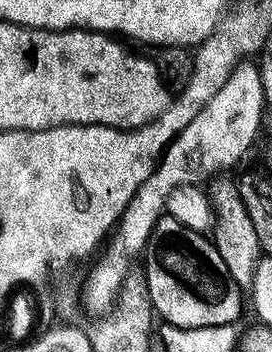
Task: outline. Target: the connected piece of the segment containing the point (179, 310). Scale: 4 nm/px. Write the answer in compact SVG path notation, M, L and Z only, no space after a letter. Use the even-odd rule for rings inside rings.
M163 213L156 220L150 238L146 241L144 257L146 257L144 277L150 297L150 307L163 323L175 325L176 328L190 329L238 322L237 318L242 314L242 298L244 302L243 291L232 280L228 272L228 264L220 260L220 252L203 231L188 228L180 224L180 220L176 220L171 214Z

